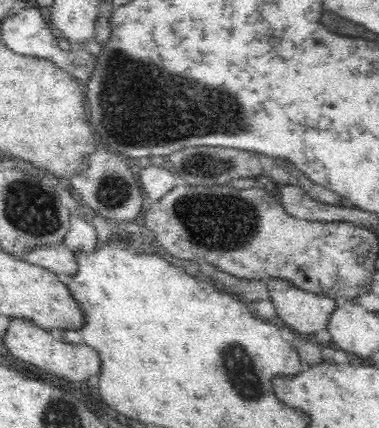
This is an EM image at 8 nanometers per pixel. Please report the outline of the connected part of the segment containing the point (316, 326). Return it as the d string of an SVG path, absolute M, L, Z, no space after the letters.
M267 279L277 315L296 335L317 333L328 327L336 300L291 287L283 279Z

